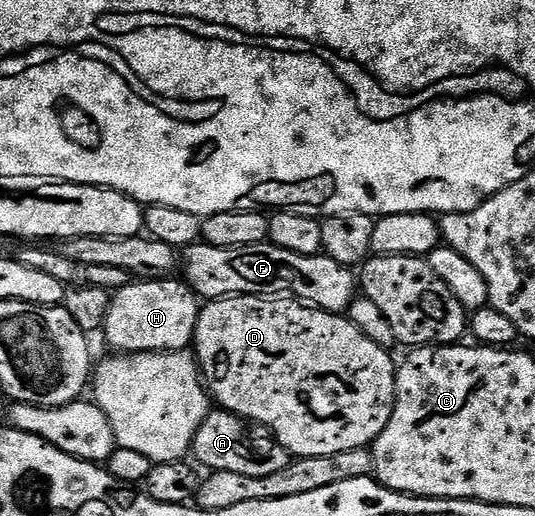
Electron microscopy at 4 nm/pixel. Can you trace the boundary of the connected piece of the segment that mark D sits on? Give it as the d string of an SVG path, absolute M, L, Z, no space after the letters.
M232 295L228 299L213 299L205 302L200 309L194 354L200 365L200 373L207 387L209 396L221 411L229 411L242 416L245 421L261 427L267 427L288 451L289 456L305 459L306 457L330 457L330 453L346 453L346 449L368 447L386 429L386 421L390 421L390 413L396 400L397 364L385 348L379 347L370 337L366 337L347 317L340 313L321 311L303 301L292 297L265 297L263 295Z

